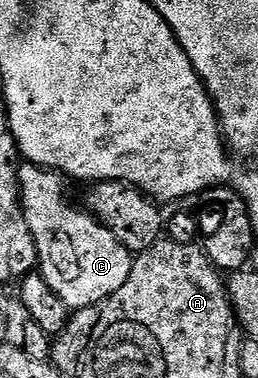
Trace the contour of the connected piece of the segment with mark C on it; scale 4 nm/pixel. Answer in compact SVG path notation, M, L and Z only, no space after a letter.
M27 161L20 165L20 205L24 208L24 216L30 225L30 233L36 242L36 257L38 260L39 274L43 275L48 282L48 287L60 297L69 308L79 309L89 307L95 303L101 303L104 296L109 299L126 281L132 272L133 256L106 229L97 221L96 216L89 215L87 210L79 206L71 207L68 199L64 196L65 180L57 172L49 171L47 167L39 167L36 163Z

